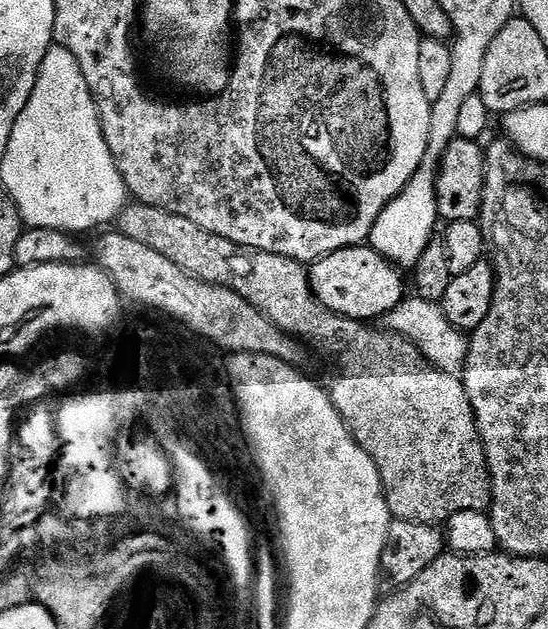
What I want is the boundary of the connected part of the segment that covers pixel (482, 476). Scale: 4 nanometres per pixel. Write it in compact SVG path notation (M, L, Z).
M140 203L126 204L125 210L117 218L115 225L119 232L127 235L129 239L136 239L139 243L151 247L151 251L159 251L159 255L167 255L167 259L171 259L173 263L186 269L191 276L209 281L212 285L222 285L228 289L234 289L243 299L247 299L249 305L254 305L271 324L277 326L282 334L294 333L297 337L306 337L307 340L314 341L323 352L330 353L337 360L337 365L341 368L341 374L330 385L327 385L329 398L335 403L339 415L353 433L353 438L369 452L371 459L379 467L379 475L385 488L385 498L389 504L389 511L396 520L416 521L419 524L431 525L448 522L449 518L454 517L459 511L488 510L489 504L493 501L493 484L489 478L489 463L485 454L485 448L481 442L481 436L477 430L477 416L473 413L471 399L465 390L465 382L460 376L437 368L417 350L417 345L414 341L409 340L408 337L402 337L400 333L390 333L384 327L373 329L377 327L364 321L352 321L350 317L341 317L330 309L325 309L317 302L317 297L313 293L313 288L309 282L309 270L300 261L287 259L283 255L275 255L271 251L259 251L251 247L243 247L239 243L231 243L231 239L223 239L211 231L203 231L203 227L191 223L191 219L183 219L183 215L175 215L171 211L163 211L159 207L151 207L150 205Z

